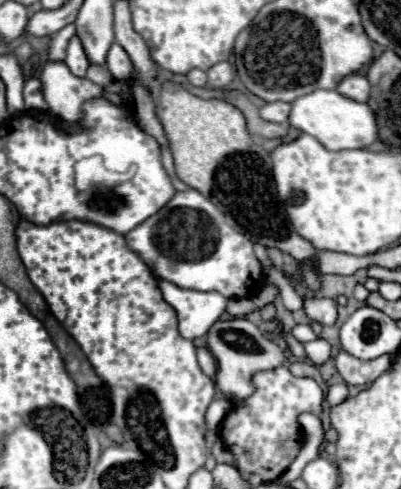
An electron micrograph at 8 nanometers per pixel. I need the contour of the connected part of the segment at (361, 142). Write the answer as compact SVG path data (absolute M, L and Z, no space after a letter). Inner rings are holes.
M314 90L312 94L300 96L290 104L288 124L298 132L314 136L328 150L348 150L348 148L366 148L378 140L374 112L368 104L360 104L344 98L336 90Z

